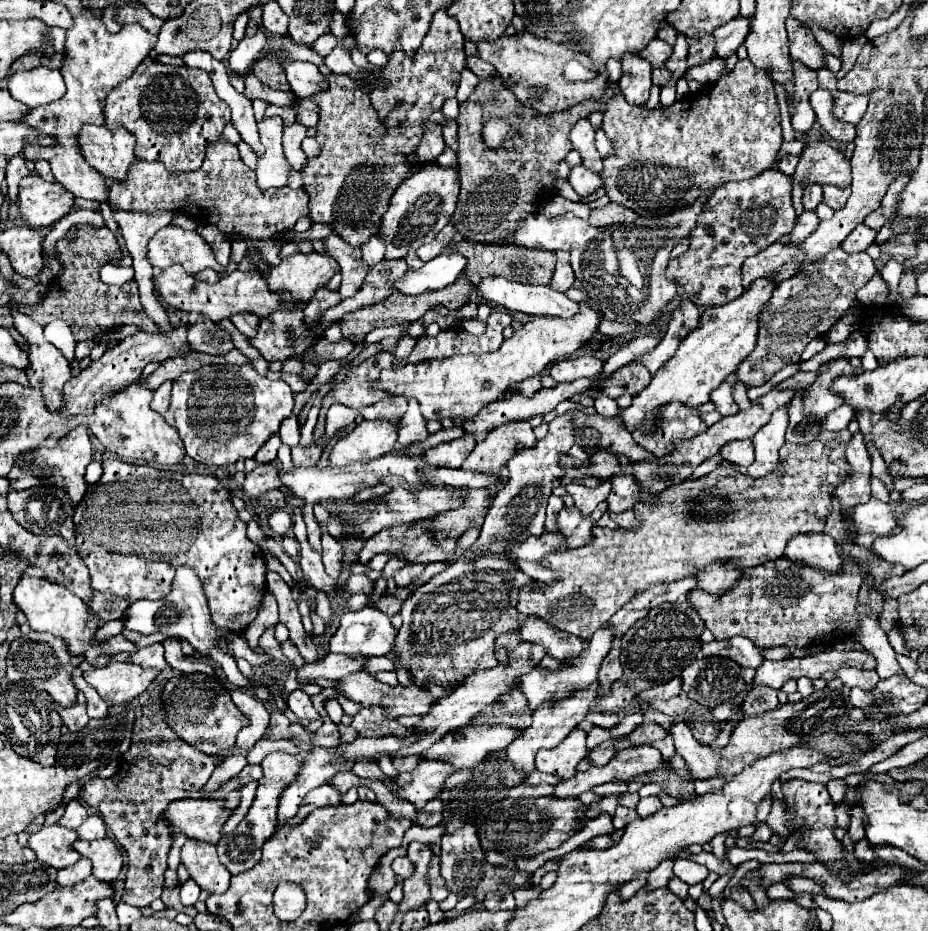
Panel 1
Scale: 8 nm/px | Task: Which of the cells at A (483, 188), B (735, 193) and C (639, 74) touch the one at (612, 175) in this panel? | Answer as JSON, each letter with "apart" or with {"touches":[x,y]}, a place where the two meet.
{"A":{"touches":[608,101]},"B":{"touches":[741,180]},"C":{"touches":[627,101]}}

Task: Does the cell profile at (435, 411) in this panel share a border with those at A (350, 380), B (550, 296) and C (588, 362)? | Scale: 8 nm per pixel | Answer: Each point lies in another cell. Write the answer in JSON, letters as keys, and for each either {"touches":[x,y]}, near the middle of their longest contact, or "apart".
{"A":{"touches":[379,375]},"B":{"touches":[560,316]},"C":{"touches":[561,359]}}

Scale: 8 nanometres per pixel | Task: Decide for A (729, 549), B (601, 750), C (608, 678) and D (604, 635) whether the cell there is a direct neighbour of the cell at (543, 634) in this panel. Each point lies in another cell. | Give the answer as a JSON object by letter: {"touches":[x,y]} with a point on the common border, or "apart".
{"A":{"touches":[557,627]},"B":"apart","C":"apart","D":{"touches":[582,648]}}

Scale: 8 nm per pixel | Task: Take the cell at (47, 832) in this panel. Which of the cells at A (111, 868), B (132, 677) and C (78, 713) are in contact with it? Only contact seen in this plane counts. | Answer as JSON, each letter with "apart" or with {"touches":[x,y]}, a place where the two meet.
{"A":{"touches":[75,848]},"B":"apart","C":"apart"}

